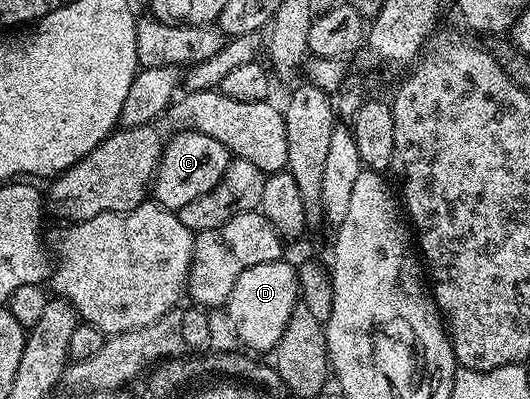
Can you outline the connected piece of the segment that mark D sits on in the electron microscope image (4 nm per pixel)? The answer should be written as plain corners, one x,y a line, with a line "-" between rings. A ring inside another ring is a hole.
281,258
242,270
242,274
238,274
238,282
234,282
234,290
230,290
228,295
226,311
230,322
236,324
240,344
253,354
271,353
301,299
297,265
286,261

